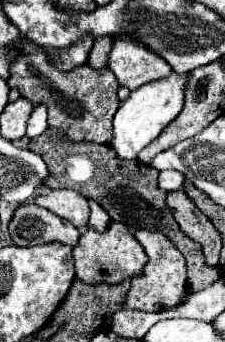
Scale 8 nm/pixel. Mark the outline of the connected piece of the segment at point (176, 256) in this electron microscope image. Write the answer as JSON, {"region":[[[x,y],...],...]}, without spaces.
{"region":[[[132,230],[132,234],[144,246],[148,254],[148,266],[144,268],[142,278],[132,278],[132,286],[124,302],[124,308],[160,312],[176,306],[180,302],[180,296],[186,292],[186,280],[188,280],[184,256],[160,230]]]}

